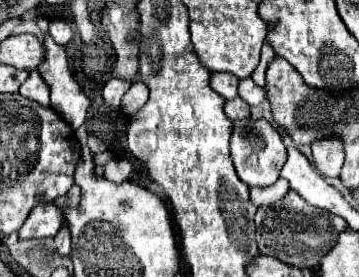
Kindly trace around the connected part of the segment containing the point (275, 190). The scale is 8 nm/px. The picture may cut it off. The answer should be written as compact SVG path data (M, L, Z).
M279 178L275 184L271 186L253 186L251 188L251 202L255 206L271 206L273 202L277 202L279 198L283 198L289 190L289 182L285 182L285 178Z

